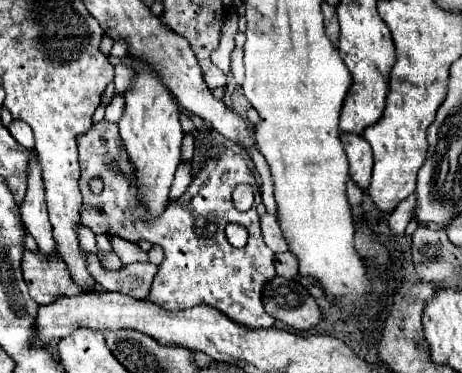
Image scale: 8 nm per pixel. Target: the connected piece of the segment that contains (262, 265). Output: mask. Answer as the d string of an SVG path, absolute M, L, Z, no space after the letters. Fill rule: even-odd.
M106 119L94 123L78 137L78 151L82 169L80 191L84 197L80 207L82 225L90 227L94 233L122 237L126 241L146 239L164 249L164 261L154 275L148 295L152 303L164 309L188 309L204 303L220 309L232 321L252 329L274 325L274 319L262 305L262 289L276 277L274 251L262 239L260 219L256 213L258 203L254 203L248 211L238 211L232 203L232 191L236 185L256 185L248 161L242 155L230 147L222 147L216 157L206 159L204 167L180 199L168 201L162 215L150 215L148 207L140 199L136 169L122 145L116 123ZM96 177L104 181L104 189L100 193L90 189L90 181ZM228 223L244 225L248 229L250 237L246 247L236 249L228 243L224 233Z

